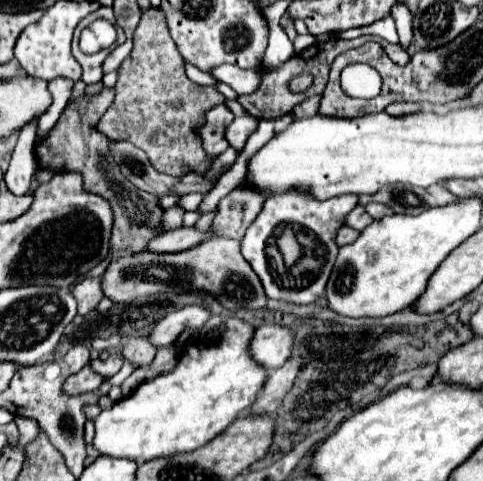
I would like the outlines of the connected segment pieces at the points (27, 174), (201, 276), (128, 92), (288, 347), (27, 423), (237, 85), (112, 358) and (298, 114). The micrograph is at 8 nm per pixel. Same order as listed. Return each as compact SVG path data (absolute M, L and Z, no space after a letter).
M32 120L28 126L20 130L16 150L10 160L10 168L4 176L4 182L8 190L16 196L22 196L30 188L32 174L36 172L36 156L34 156L34 132L36 132L36 120Z
M214 236L192 250L178 254L166 252L140 252L122 254L112 258L102 274L102 292L112 302L132 302L140 296L152 296L158 292L196 292L204 290L214 294L220 304L232 312L260 310L266 306L266 294L260 278L240 254L240 242Z
M148 8L142 12L132 40L132 54L118 68L114 102L96 128L110 140L126 140L140 146L148 154L152 166L162 174L204 174L214 158L204 152L194 126L204 124L204 114L222 104L224 96L214 90L214 86L198 86L188 80L184 58L168 34L168 24L160 8Z
M264 324L256 328L250 344L250 354L268 370L280 368L292 354L294 334L290 328L280 324Z
M14 418L14 422L18 424L18 430L20 430L20 444L26 444L26 442L32 442L36 436L38 436L38 432L40 432L40 428L38 428L38 424L36 424L36 420L26 420L26 418Z
M220 64L208 70L208 74L212 74L218 82L228 84L236 94L252 94L260 84L260 68L240 70L232 64Z
M110 354L108 360L100 360L100 358L92 360L92 368L94 368L98 374L102 374L104 378L110 378L110 376L114 376L114 374L120 370L122 360L124 360L122 354Z
M320 96L308 98L306 102L302 102L300 106L296 106L296 108L292 110L292 118L310 118L310 116L316 116L316 112L318 112L318 102L320 102Z

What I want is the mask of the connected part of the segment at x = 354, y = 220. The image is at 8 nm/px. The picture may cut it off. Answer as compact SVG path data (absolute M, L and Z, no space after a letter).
M356 206L356 208L346 216L346 220L344 220L346 226L350 226L350 228L354 228L354 230L358 230L358 232L362 232L370 222L372 222L372 218L370 218L370 214L368 214L362 206Z

